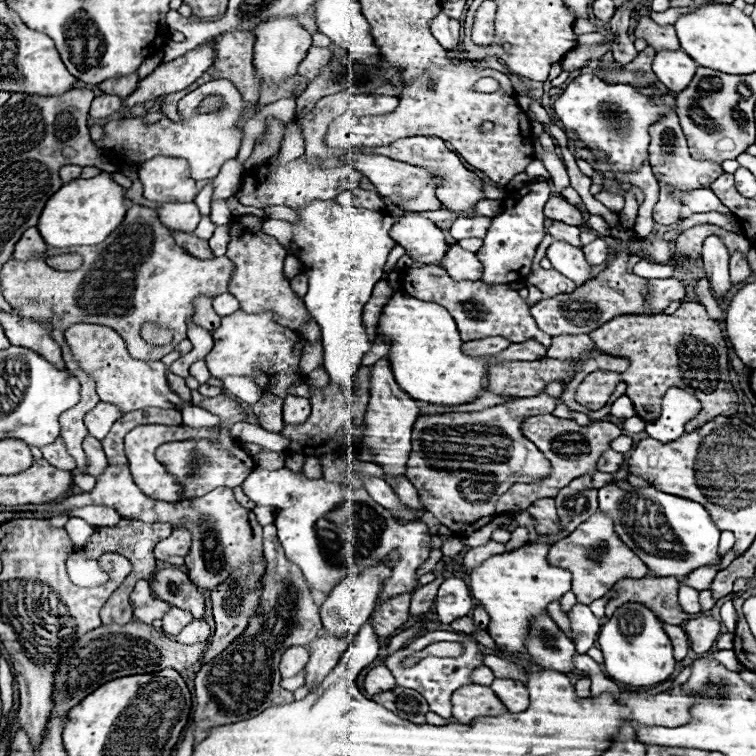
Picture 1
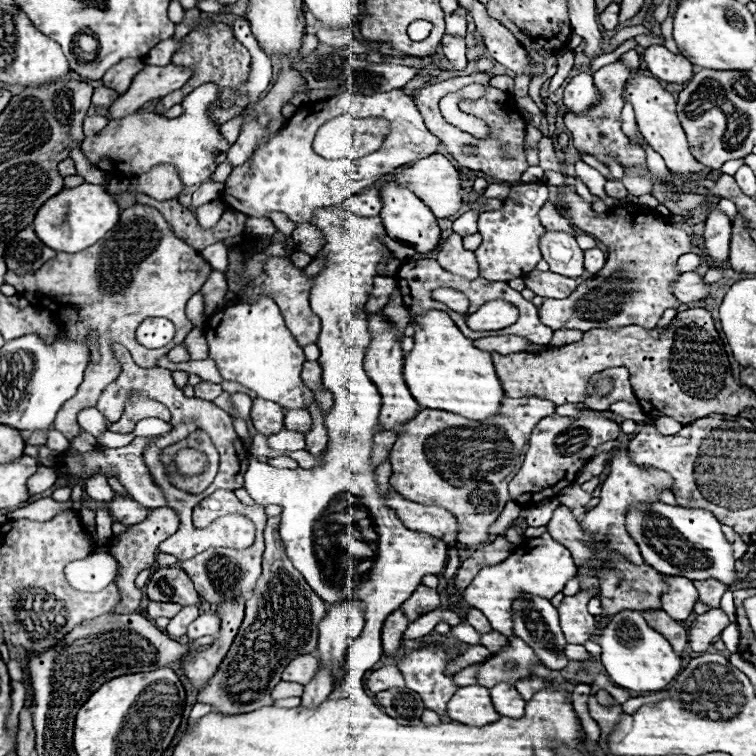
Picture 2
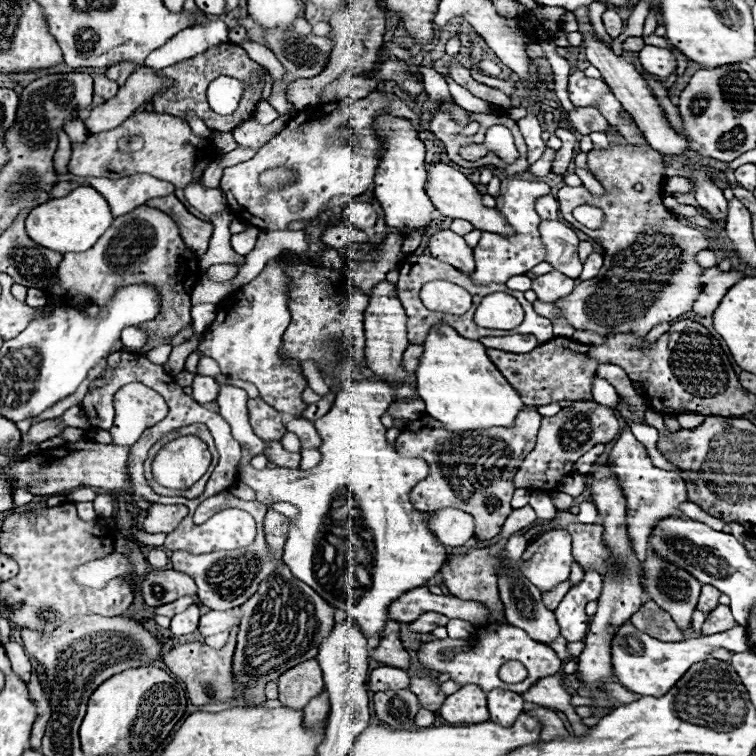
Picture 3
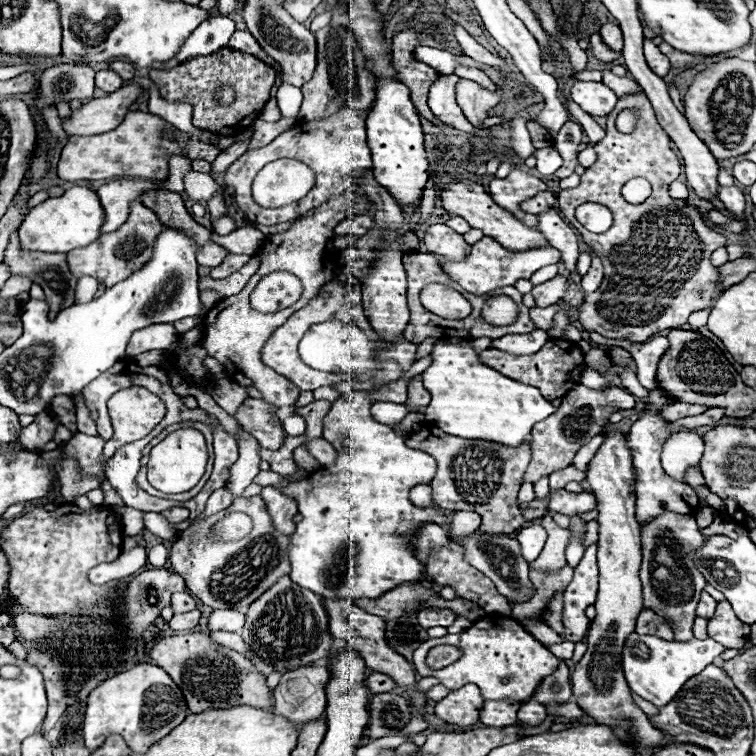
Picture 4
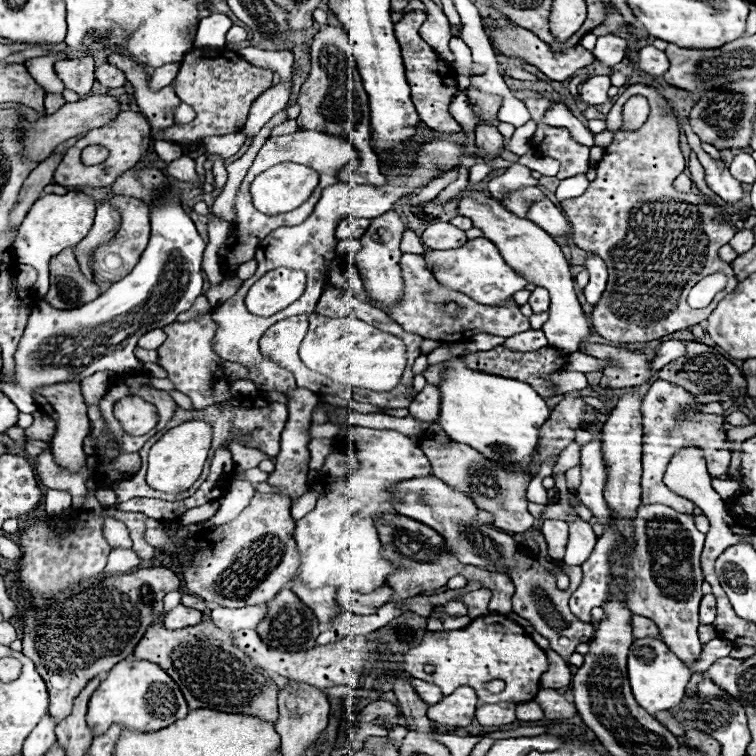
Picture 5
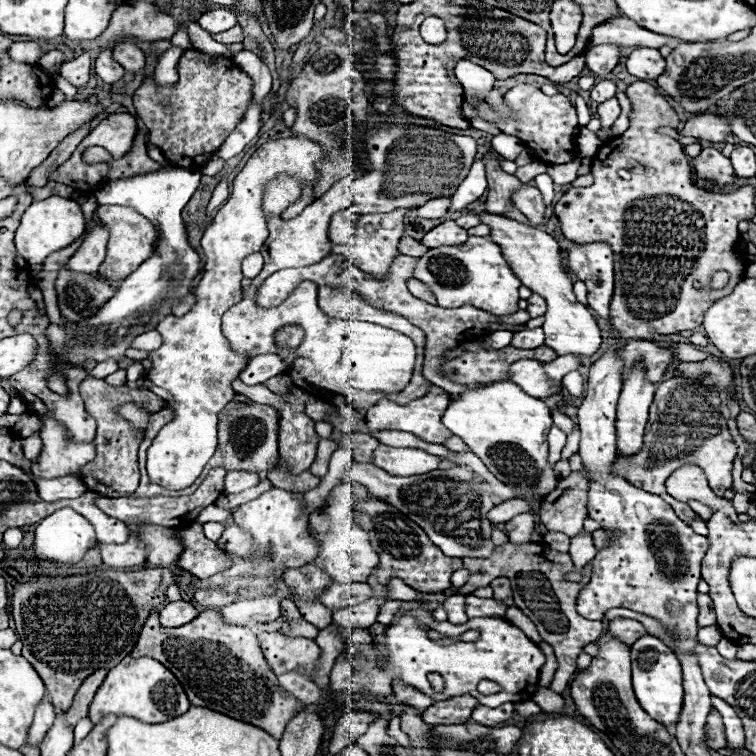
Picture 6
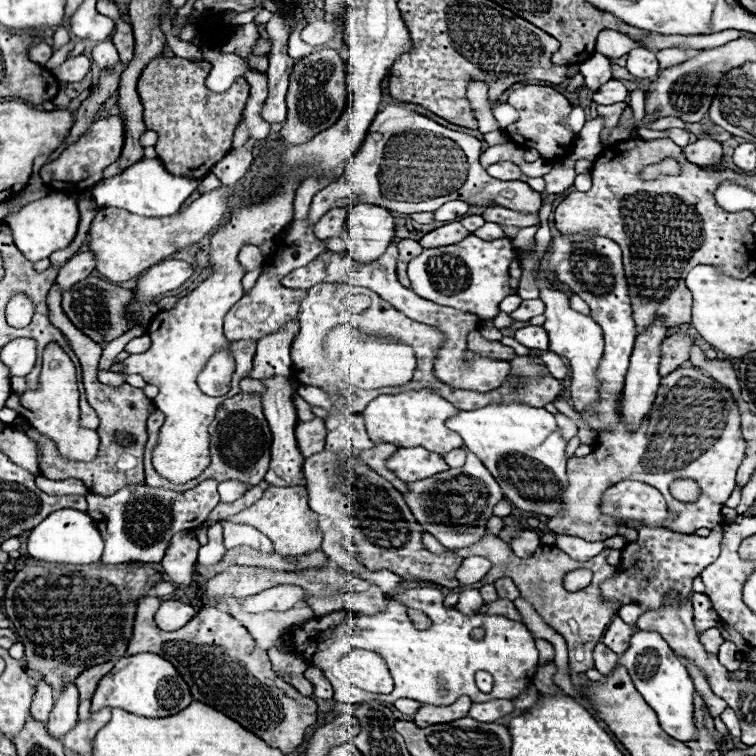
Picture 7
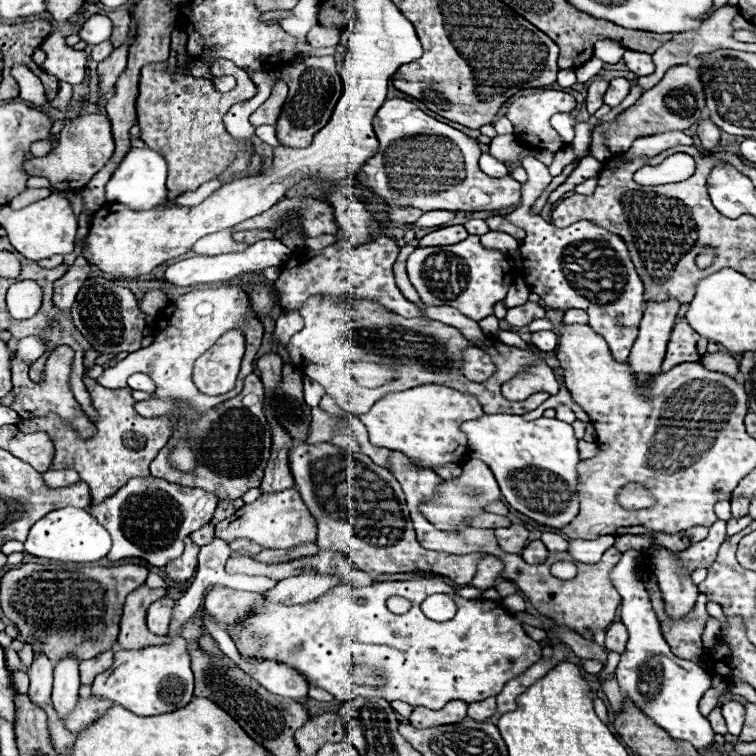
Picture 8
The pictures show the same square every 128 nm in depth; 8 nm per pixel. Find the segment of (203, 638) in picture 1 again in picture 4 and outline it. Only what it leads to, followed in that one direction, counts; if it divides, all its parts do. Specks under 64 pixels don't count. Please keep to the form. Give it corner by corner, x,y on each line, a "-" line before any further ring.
230,608
230,610
214,610
208,616
208,630
228,630
228,632
240,632
244,626
244,614

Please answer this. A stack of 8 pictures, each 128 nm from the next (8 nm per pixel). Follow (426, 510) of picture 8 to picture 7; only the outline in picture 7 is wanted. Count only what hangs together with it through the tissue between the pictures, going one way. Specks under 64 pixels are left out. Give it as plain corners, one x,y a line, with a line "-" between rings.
466,452
466,464
462,468
448,468
436,476
408,482
408,492
402,496
422,528
436,536
448,550
468,548
480,542
486,532
486,522
492,518
494,504
504,498
492,474
472,452

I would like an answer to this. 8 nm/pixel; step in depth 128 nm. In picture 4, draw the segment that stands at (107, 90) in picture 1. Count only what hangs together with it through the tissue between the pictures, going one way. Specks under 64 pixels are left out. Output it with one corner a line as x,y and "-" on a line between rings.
112,62
110,70
116,72
122,80
132,80
132,76
134,76
134,66
128,62

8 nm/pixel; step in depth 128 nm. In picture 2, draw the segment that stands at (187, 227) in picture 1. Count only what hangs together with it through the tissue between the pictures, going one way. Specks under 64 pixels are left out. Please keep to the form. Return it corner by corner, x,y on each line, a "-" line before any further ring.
204,182
194,194
192,194
192,214
196,214
196,210
204,204
208,204
210,200
218,198
220,192
224,190
224,184
218,182

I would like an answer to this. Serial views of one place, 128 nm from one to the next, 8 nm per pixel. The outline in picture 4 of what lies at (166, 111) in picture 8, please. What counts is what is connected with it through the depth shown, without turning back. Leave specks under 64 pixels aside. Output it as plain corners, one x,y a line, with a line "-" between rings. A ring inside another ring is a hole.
222,48
216,54
202,56
202,58
192,58
188,62
182,62
170,70
152,70
150,72
152,82
158,86
158,92
164,100
168,102
184,102
192,106
192,124
196,128
220,134
228,130
228,126
240,126
240,122
248,116
250,122
246,128
258,118
260,110
270,98
270,88
274,84
276,72
266,66
262,60
254,58
252,54
238,52
232,48
-
228,84
236,90
236,100
232,106
222,108
220,104
214,102
214,92
218,86

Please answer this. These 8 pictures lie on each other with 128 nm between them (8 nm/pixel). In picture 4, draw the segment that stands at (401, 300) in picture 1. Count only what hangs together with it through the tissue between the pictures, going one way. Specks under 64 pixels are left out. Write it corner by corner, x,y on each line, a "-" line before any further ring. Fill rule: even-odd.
440,338
434,344
434,350
430,354
432,364
422,372
422,382
424,388
430,392
432,402
428,404
424,416
432,424
436,424
440,430
452,436
460,438
480,438
480,440
492,440
508,446
518,446
532,430
532,426
544,418
548,418
556,408
540,396
540,390
520,384
512,378
502,376
500,372
488,368
486,364
480,362
478,352
474,352
472,342
464,338
-
440,416
506,416
506,418
440,418

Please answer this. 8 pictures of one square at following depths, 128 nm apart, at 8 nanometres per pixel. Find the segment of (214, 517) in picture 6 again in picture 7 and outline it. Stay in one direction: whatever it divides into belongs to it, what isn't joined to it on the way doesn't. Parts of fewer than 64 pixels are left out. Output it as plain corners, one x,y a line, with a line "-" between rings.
220,520
220,524
224,526
223,542
227,550
238,546
250,546
258,552
272,552
272,542
264,534
256,532
256,528
244,524
232,524
226,520

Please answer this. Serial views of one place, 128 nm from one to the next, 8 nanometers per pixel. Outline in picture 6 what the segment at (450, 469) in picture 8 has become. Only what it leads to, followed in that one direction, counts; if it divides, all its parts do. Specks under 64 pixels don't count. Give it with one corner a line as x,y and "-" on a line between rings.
380,444
374,454
374,466
386,470
392,476
418,476
436,470
440,458
414,448
392,448

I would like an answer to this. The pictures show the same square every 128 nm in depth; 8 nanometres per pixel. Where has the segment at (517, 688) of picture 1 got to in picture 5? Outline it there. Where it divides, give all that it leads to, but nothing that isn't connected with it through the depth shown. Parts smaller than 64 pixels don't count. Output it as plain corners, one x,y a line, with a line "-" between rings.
500,702
500,704
482,704
476,710
476,720
482,726
504,726
516,720
516,704

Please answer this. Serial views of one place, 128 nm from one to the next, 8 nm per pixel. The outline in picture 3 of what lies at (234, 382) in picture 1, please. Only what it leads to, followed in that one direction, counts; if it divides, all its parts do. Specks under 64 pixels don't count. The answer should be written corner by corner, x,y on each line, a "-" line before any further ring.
220,386
220,394
216,398
216,402
220,404
220,414
226,418
226,422
232,426
232,436
240,442
246,444
250,448
250,454
242,454
242,460
238,464
238,474
242,472
242,468
262,452
264,444
262,440
252,432
250,424
248,424
248,396
242,388
236,386

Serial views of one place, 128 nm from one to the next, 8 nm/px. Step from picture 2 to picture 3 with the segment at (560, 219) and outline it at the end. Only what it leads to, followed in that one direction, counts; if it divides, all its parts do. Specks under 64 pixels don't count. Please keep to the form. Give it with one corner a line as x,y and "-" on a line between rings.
548,194
544,198
538,198
536,212
540,214
542,220
556,220
558,218
558,202
556,202
556,198
552,194

